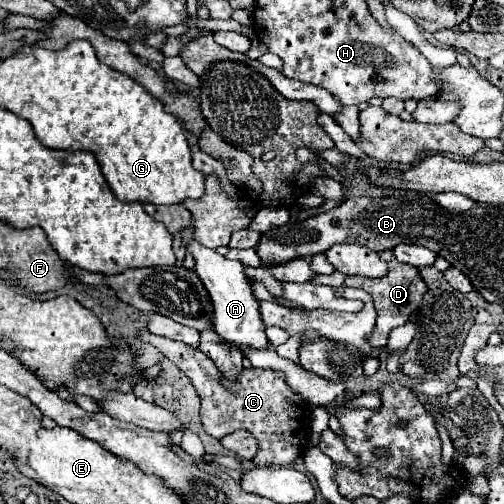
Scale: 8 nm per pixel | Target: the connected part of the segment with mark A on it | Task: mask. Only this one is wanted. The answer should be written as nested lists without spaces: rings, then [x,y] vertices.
[[[191,240],[187,244],[187,252],[193,254],[195,258],[195,272],[201,278],[201,282],[205,284],[211,300],[213,300],[213,308],[215,308],[215,316],[213,316],[213,326],[215,332],[223,338],[229,340],[235,346],[251,346],[251,348],[267,348],[269,342],[265,338],[265,324],[261,320],[259,314],[259,302],[253,296],[251,284],[243,274],[243,264],[239,260],[229,260],[225,256],[221,256],[217,250],[209,250],[205,246],[201,246],[197,240]]]

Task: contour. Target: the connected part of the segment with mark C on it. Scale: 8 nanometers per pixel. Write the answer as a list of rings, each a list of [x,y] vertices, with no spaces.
[[[145,328],[137,332],[137,338],[143,342],[153,344],[165,358],[169,358],[173,364],[177,364],[191,384],[195,386],[199,398],[201,398],[201,422],[207,434],[215,438],[223,438],[239,428],[249,430],[257,442],[259,442],[259,452],[253,458],[257,466],[261,464],[291,464],[303,452],[307,450],[309,442],[309,420],[311,420],[311,408],[301,400],[289,386],[283,382],[283,376],[273,370],[257,370],[257,368],[247,368],[241,372],[237,384],[231,390],[221,388],[219,384],[219,372],[217,366],[201,352],[189,348],[189,344],[181,344],[179,340],[169,340],[157,334],[149,334]]]

